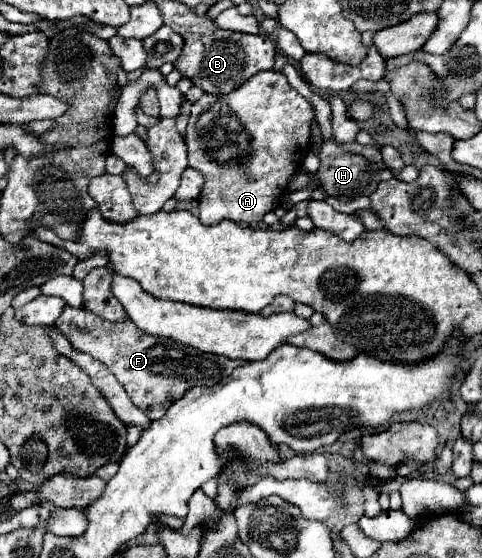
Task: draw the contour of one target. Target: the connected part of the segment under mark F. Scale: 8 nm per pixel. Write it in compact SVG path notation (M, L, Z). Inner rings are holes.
M65 306L59 322L55 326L67 336L67 340L81 352L91 354L95 360L103 362L113 376L121 382L131 402L147 414L149 420L157 420L165 414L169 404L183 396L191 386L213 386L227 378L237 366L245 364L239 360L205 354L191 346L177 344L171 338L161 338L139 330L131 320L109 322L91 314L85 308Z

